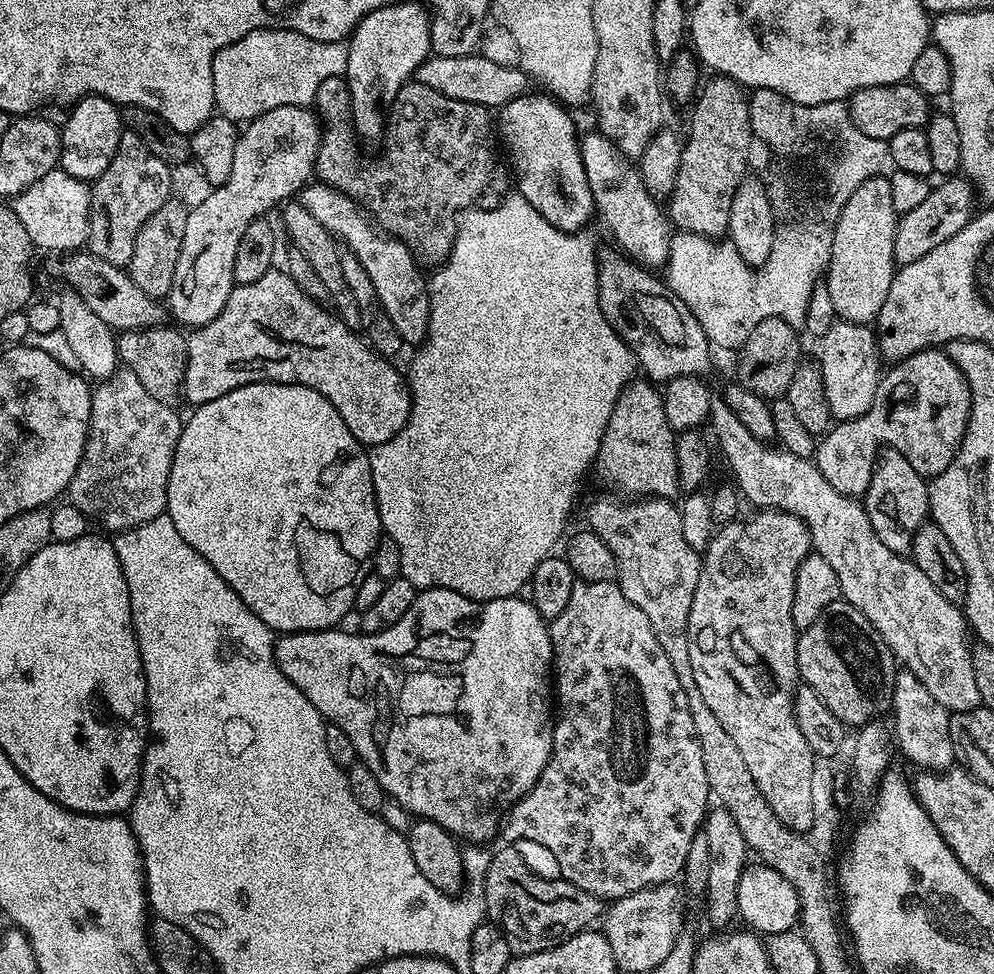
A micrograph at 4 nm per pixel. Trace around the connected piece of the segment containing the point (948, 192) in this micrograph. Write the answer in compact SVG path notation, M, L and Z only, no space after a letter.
M956 174L951 178L939 181L940 185L929 187L926 202L922 202L914 210L903 213L896 221L894 234L894 258L897 265L918 262L918 258L930 254L934 246L942 246L946 238L954 238L962 226L966 226L974 215L972 203L977 203L978 196L973 185L963 175Z

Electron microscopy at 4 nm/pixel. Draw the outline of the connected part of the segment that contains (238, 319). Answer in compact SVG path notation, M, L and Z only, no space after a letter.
M273 270L262 274L262 278L258 278L258 282L236 284L232 289L230 298L226 298L226 306L222 306L218 318L214 318L214 322L210 322L206 326L195 329L187 337L188 361L184 371L183 399L185 401L189 400L192 406L199 406L210 402L214 398L222 398L222 394L247 384L301 384L310 390L318 390L318 394L322 394L322 398L326 398L326 402L330 402L330 406L334 406L334 410L338 410L338 414L342 414L342 422L346 422L350 434L354 434L354 438L358 438L360 444L375 446L394 438L394 434L398 434L398 430L402 430L402 426L406 426L408 415L412 409L412 394L406 387L406 380L402 375L401 369L399 372L392 365L395 363L391 359L377 356L361 337L360 340L356 337L357 333L349 328L335 311L329 310L327 312L324 307L325 305L321 301L312 300L302 290L298 290L298 282L294 282L294 278L290 278L287 271L284 270L280 270L280 272L279 270Z

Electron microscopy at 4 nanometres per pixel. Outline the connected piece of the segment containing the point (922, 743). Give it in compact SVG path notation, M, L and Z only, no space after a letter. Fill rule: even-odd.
M897 671L892 687L891 716L896 723L894 744L899 755L901 752L910 763L917 764L917 769L920 770L942 772L945 768L953 767L956 755L954 742L950 742L950 713L910 671Z

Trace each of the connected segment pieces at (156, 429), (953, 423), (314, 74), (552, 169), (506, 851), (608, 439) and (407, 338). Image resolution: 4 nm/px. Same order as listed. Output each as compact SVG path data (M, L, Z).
M117 370L110 379L99 381L92 388L84 453L78 462L78 470L74 470L74 478L68 483L66 496L70 503L89 521L97 520L102 527L109 528L104 530L112 534L122 533L142 522L165 515L170 466L174 462L174 450L178 446L182 427L182 416L176 411L173 405L158 402L158 398L150 395L146 386L142 386L142 382L138 382L138 378L130 371Z
M927 348L918 354L910 354L904 360L895 361L892 368L883 373L880 385L874 394L874 402L866 414L853 420L841 420L833 423L827 433L819 437L814 453L816 469L838 490L838 494L846 494L853 498L864 495L866 487L866 464L864 468L864 424L872 428L872 436L877 440L877 445L887 446L898 450L914 470L925 478L942 474L955 460L956 452L964 443L964 435L968 429L970 406L972 405L972 387L968 385L967 378L958 370L956 363L950 359L947 351L940 348Z
M255 28L250 34L246 34L245 38L215 52L211 73L214 79L217 115L237 124L245 124L268 110L277 109L278 106L307 107L315 101L322 82L327 78L344 76L348 57L349 50L345 41L322 43L289 28Z
M525 94L514 98L510 102L506 102L498 110L498 136L502 141L503 147L506 149L507 159L510 161L511 171L514 173L514 184L518 187L519 195L526 198L526 202L530 202L530 206L534 206L534 210L538 210L538 214L542 214L542 218L546 218L546 222L553 224L558 230L563 232L578 232L589 227L588 219L594 216L596 212L596 203L590 194L590 182L586 180L586 166L582 166L582 154L580 153L581 137L576 136L576 124L572 121L572 116L559 104L556 100L551 100L548 96L532 96L533 94Z
M504 846L508 848L500 848L495 849L492 852L492 861L490 862L490 866L486 870L486 878L484 879L484 906L486 909L486 916L491 923L496 924L502 930L502 934L506 938L506 942L510 942L510 950L514 954L519 954L521 956L529 956L530 954L534 954L535 952L541 952L542 950L546 950L547 948L552 948L555 944L560 944L563 940L568 940L574 934L578 934L579 932L591 929L593 927L592 924L601 919L606 911L605 901L598 899L594 894L590 894L586 890L582 890L578 886L574 886L569 880L565 880L563 878L555 878L556 880L551 880L548 876L539 876L538 873L535 872L534 869L531 868L530 865L524 861L524 856L519 852L519 847L516 846Z
M633 379L631 384L624 387L624 393L618 398L614 406L614 414L610 416L604 436L600 439L600 449L594 461L594 472L597 472L610 487L617 488L612 490L625 497L672 500L675 492L681 491L676 461L676 437L677 433L672 431L670 422L666 420L661 389L647 379Z
M319 182L305 184L298 193L298 202L306 210L310 210L310 214L314 214L314 218L318 218L318 222L322 222L322 226L326 226L326 230L330 235L335 236L337 241L342 242L343 247L347 251L354 253L358 258L358 262L362 262L362 266L366 269L366 275L370 277L370 282L374 282L376 304L379 311L386 318L390 318L390 322L394 322L398 334L402 334L405 345L419 345L428 332L430 302L428 301L428 280L426 276L420 273L423 272L421 265L417 264L416 257L412 255L412 251L400 240L396 240L388 235L387 232L376 227L372 217L359 204L353 202L346 194L334 190L328 184Z

